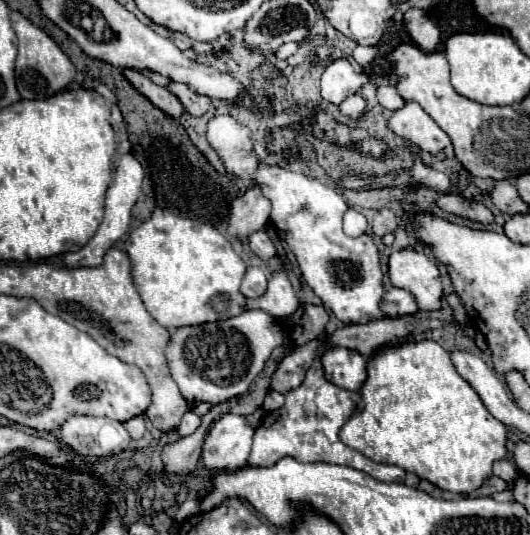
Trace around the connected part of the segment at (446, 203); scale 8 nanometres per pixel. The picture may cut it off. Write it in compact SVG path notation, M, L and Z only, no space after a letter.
M441 194L435 202L441 210L451 212L455 216L467 218L467 220L475 220L481 224L491 224L493 222L493 214L489 208L485 208L481 202L469 202L457 194Z

